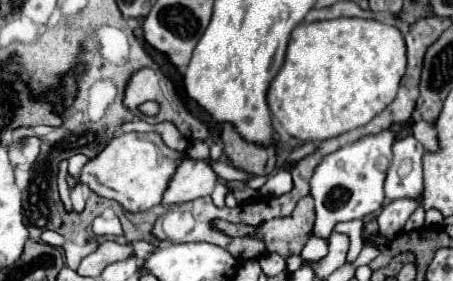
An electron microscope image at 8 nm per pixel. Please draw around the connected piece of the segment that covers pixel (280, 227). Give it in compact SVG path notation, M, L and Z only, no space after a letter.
M303 197L295 211L283 219L271 219L261 225L245 225L245 223L227 223L227 221L213 221L213 229L229 235L229 237L257 237L265 241L269 253L277 253L287 257L291 253L299 255L307 239L311 237L315 213L313 213L313 197Z

